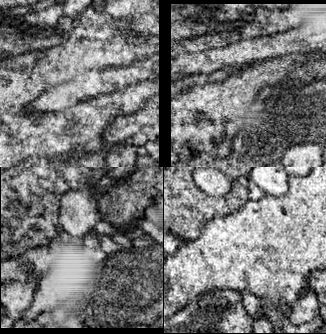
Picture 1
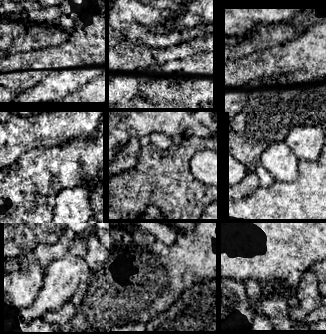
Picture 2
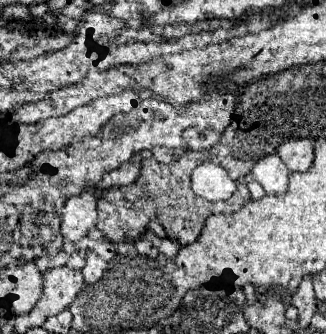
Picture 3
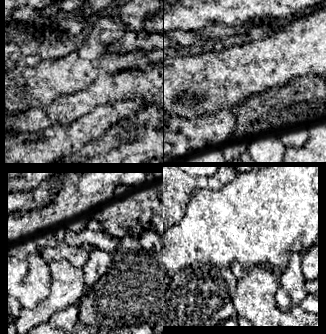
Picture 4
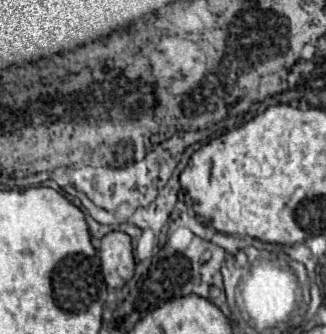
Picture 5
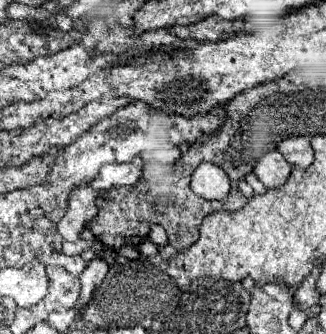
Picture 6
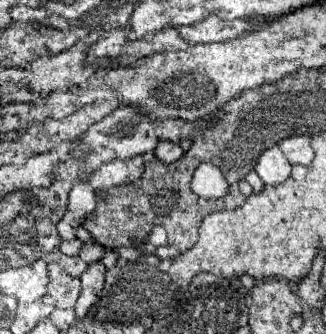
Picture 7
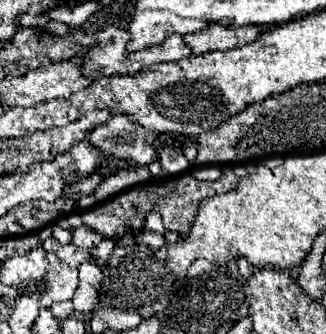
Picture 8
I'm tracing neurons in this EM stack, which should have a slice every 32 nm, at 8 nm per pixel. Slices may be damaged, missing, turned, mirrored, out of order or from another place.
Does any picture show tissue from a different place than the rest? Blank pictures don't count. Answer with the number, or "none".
5

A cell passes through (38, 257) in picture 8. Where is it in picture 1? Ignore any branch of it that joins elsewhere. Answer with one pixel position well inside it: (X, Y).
(16, 297)

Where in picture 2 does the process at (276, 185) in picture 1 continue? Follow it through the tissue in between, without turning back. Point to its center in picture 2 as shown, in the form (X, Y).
(279, 161)

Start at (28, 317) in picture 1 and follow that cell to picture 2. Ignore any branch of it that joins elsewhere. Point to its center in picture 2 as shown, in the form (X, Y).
(63, 276)

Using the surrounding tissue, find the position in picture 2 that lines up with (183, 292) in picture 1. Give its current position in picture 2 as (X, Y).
(180, 285)

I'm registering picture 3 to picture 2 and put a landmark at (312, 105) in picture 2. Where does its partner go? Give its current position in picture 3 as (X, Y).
(306, 107)

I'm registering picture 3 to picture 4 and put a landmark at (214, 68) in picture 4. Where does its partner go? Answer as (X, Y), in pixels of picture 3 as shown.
(210, 61)

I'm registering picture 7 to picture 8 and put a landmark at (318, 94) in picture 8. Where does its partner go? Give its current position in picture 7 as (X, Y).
(315, 82)

